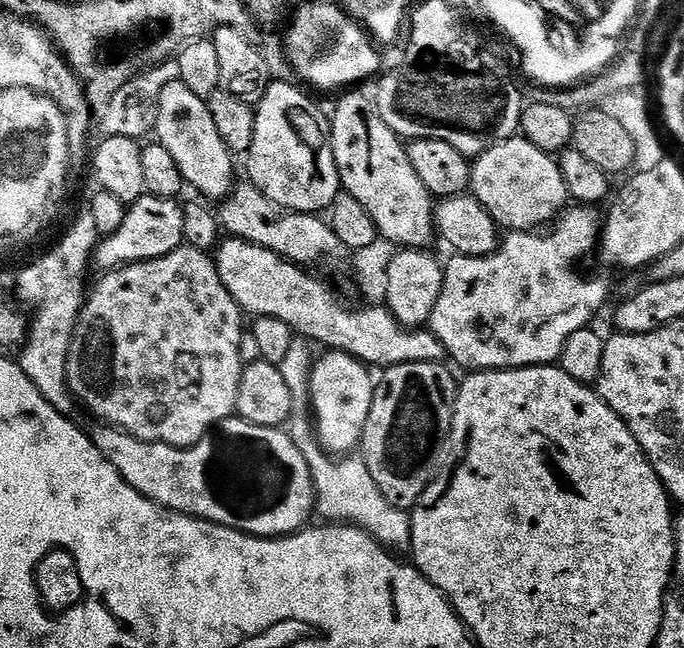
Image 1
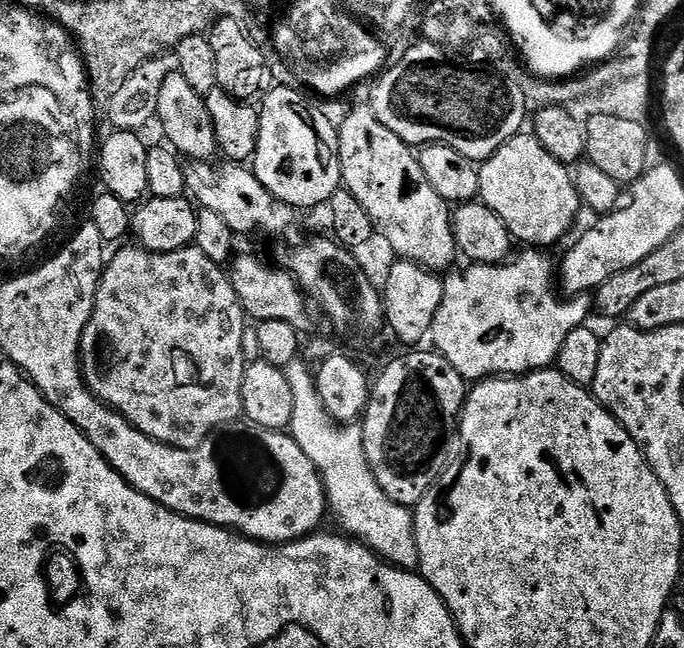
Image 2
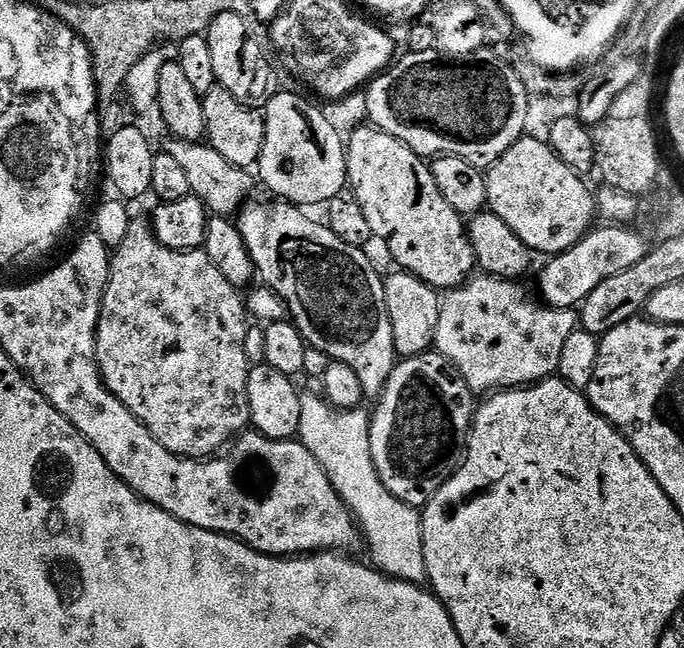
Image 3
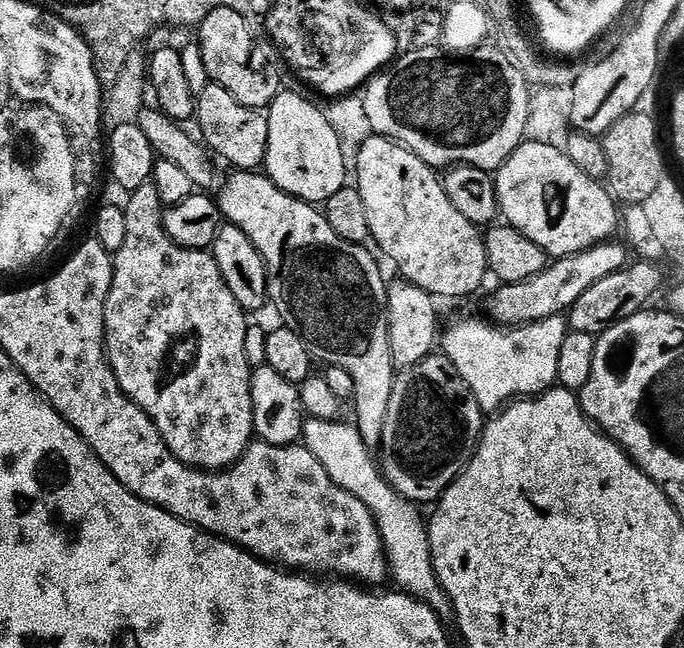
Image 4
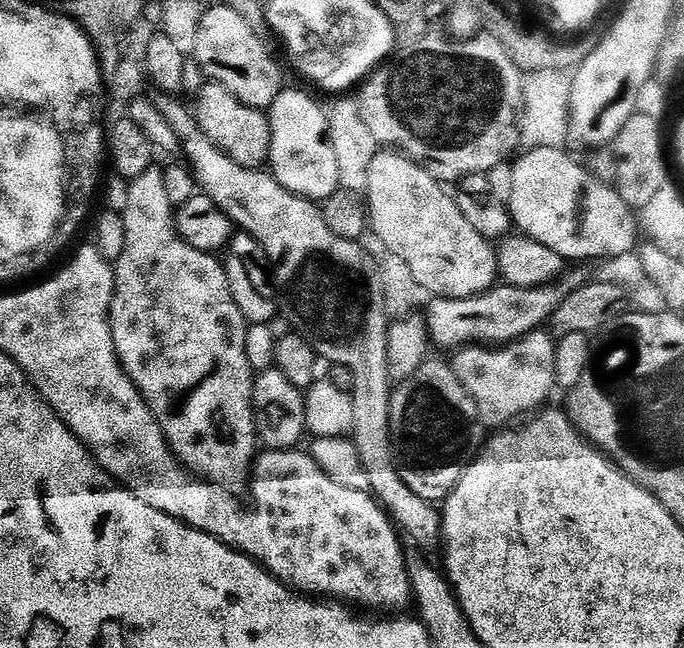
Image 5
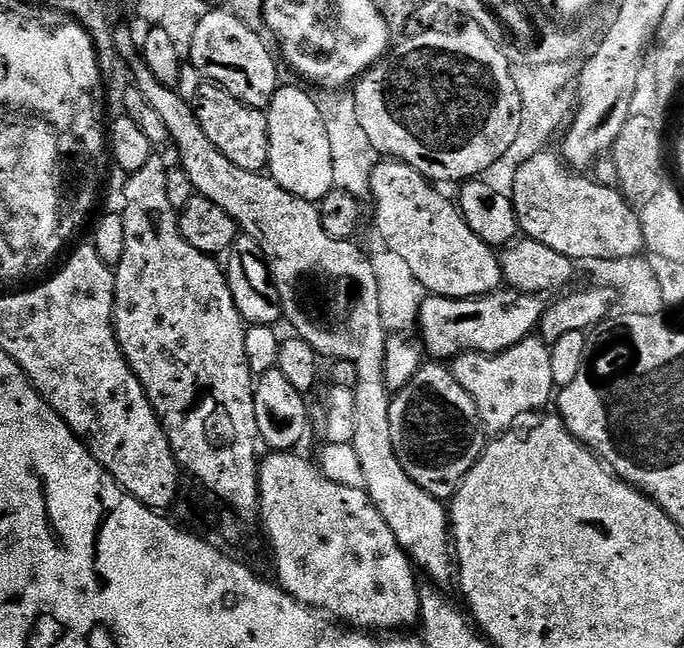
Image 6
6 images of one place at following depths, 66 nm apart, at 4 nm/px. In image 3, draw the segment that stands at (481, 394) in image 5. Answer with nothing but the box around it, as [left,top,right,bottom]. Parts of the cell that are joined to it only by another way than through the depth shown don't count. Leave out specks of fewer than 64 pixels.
[434,274,578,394]

